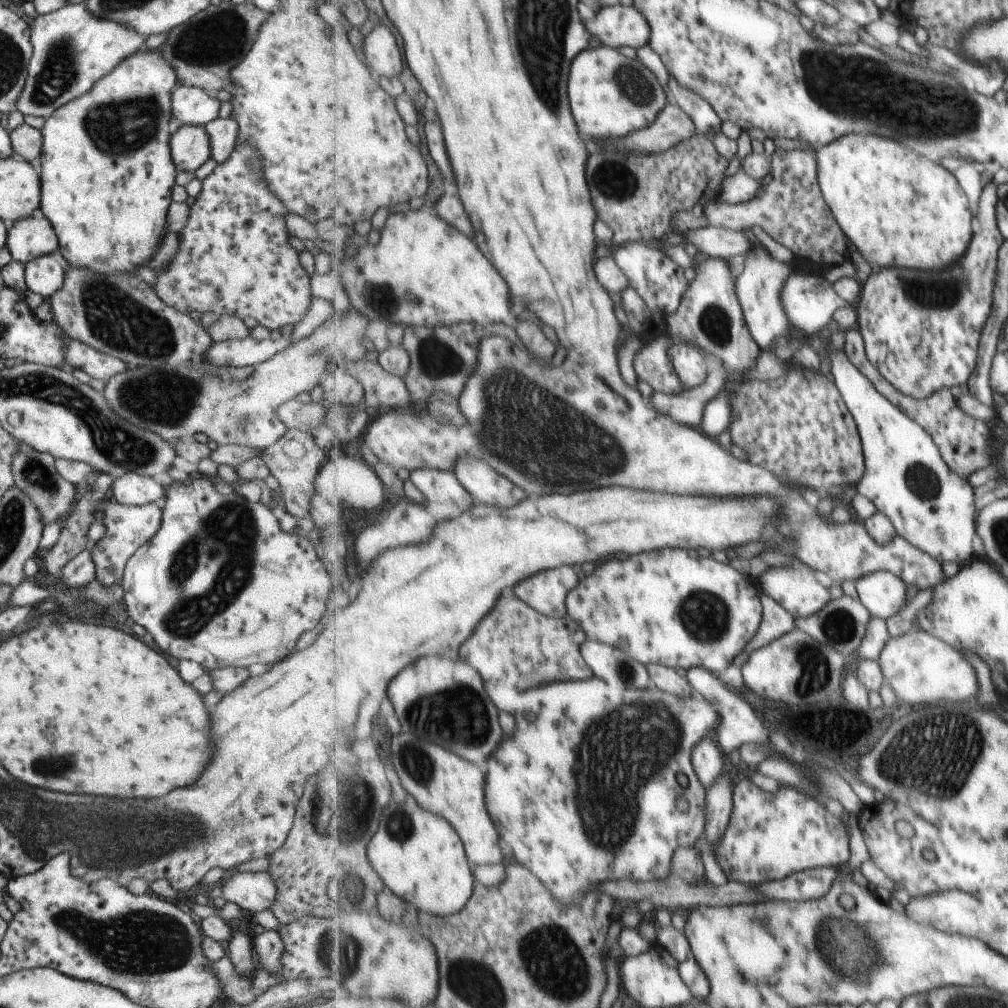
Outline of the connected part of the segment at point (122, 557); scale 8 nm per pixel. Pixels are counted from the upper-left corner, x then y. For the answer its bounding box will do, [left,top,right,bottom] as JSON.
[90,502,161,587]

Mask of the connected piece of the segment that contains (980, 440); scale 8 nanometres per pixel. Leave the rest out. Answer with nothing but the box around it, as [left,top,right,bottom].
[843,328,992,472]

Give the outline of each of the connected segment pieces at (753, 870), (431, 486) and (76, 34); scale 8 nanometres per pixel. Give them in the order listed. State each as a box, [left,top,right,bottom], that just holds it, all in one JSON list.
[[713,778,851,884],[409,469,475,512],[14,4,145,118]]

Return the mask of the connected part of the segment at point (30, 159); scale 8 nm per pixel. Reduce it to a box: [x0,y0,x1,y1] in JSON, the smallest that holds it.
[8,123,42,170]

